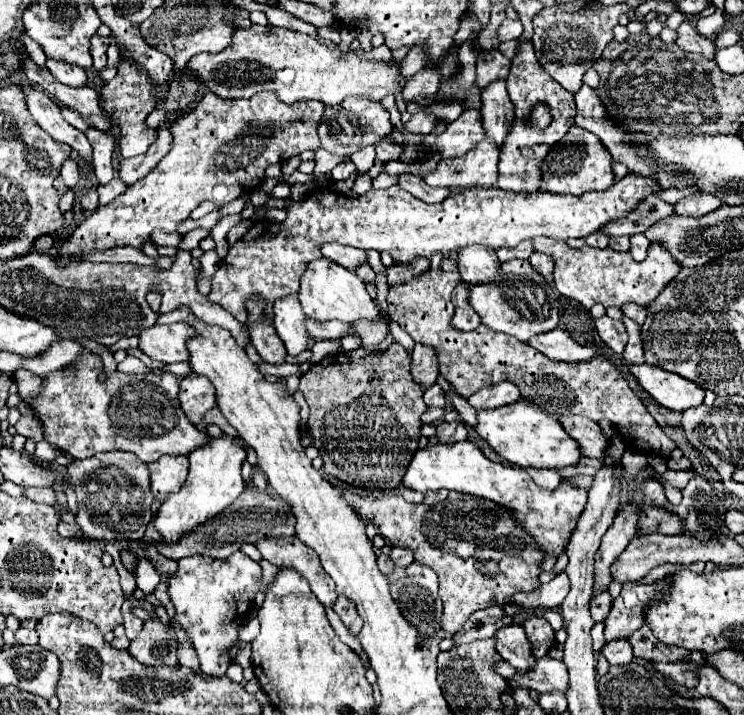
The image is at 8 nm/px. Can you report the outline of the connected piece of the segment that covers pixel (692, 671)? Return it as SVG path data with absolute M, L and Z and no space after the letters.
M689 652L687 660L681 660L681 662L669 662L669 664L663 664L663 662L653 662L655 670L661 672L663 676L675 680L679 686L685 686L685 688L695 688L699 678L697 678L697 670L701 666L707 666L707 660L701 652Z

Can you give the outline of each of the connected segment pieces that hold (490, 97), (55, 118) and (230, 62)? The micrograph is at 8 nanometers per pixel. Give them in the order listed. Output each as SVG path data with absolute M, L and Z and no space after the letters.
M495 80L481 90L481 114L485 136L503 142L513 124L513 104L506 90L506 80Z
M23 84L21 90L25 94L27 108L29 108L31 116L35 118L35 122L55 140L69 144L87 166L93 166L93 154L91 154L93 148L91 148L89 140L85 138L83 132L79 132L77 128L73 128L71 124L67 124L63 120L59 106L43 90L35 90L29 84Z
M257 24L237 30L223 52L197 54L187 66L221 98L251 98L257 92L275 92L287 104L297 100L319 100L327 106L337 106L347 96L373 96L375 100L383 100L389 94L397 96L403 92L407 82L399 72L401 60L369 60L357 56L351 48L347 52L339 48L331 50L307 34Z

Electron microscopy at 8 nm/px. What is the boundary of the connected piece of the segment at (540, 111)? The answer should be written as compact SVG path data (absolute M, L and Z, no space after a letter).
M537 104L533 108L533 114L529 118L529 125L533 128L545 128L551 123L549 118L549 110L543 104Z

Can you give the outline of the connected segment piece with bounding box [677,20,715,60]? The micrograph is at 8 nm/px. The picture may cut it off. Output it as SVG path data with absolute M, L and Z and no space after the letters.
M685 20L679 28L677 28L677 46L683 48L685 52L697 52L697 54L703 54L705 58L715 58L715 46L709 38L701 36L695 26L691 26L689 20Z

